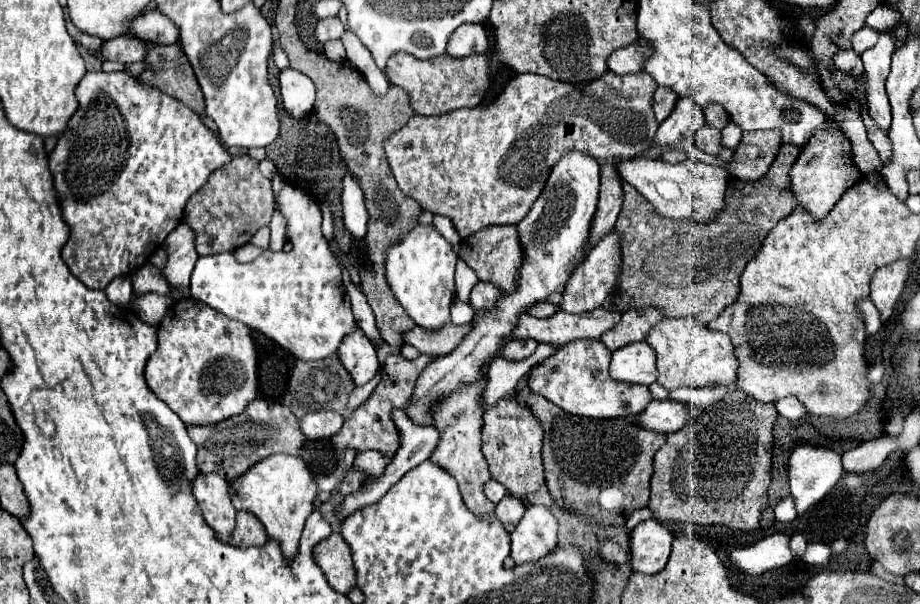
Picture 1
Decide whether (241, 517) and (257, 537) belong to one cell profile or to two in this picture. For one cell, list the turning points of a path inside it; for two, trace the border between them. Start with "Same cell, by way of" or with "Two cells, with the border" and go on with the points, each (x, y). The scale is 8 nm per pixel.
Same cell, by way of (255, 531)

